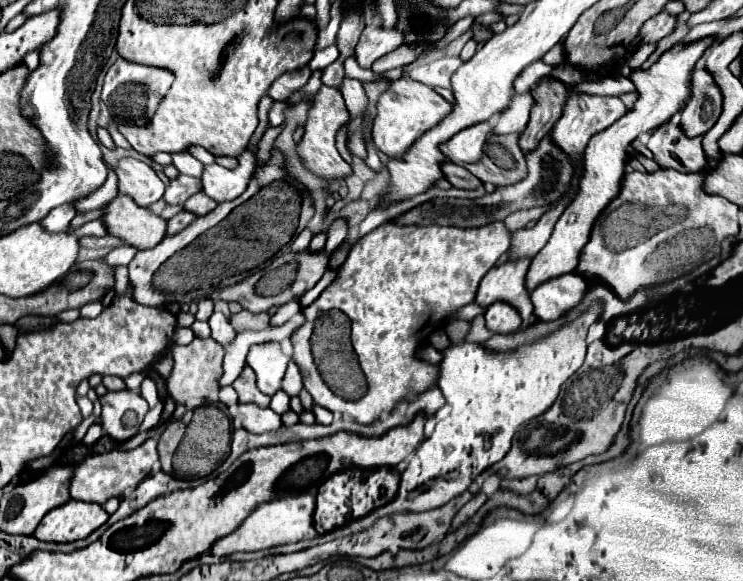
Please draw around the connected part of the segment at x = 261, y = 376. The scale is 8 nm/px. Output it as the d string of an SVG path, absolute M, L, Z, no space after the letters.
M277 342L257 344L249 350L249 356L247 356L247 364L257 374L257 386L267 396L273 396L275 392L281 390L281 380L285 376L289 362L291 358L283 354Z

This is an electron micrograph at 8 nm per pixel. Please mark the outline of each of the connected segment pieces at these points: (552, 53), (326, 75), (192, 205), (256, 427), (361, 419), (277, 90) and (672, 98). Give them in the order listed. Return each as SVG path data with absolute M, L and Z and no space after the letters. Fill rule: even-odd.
M561 42L556 44L545 56L543 56L542 60L551 66L561 65L565 60L563 44Z
M337 58L333 64L329 64L327 68L321 70L321 82L325 86L333 86L333 88L341 88L341 82L345 78L345 72L343 72L343 62Z
M203 191L194 194L185 202L185 210L193 212L195 216L203 216L209 210L213 210L215 206L217 206L217 202L213 202Z
M239 404L239 414L243 416L243 428L253 434L267 434L281 428L281 416L271 408L261 408L257 404Z
M489 222L477 228L455 228L455 226L399 226L399 224L385 224L377 228L377 232L361 238L349 252L345 264L337 270L335 280L321 292L321 296L307 308L303 308L305 324L293 334L293 360L301 368L303 384L311 392L317 406L327 408L329 412L349 414L359 424L373 424L381 418L383 412L393 412L393 408L405 402L407 394L421 394L427 392L437 384L439 366L423 362L417 358L417 348L425 344L425 340L447 324L447 318L455 314L459 308L471 304L477 296L477 288L481 278L497 264L497 260L509 250L511 246L511 230L507 230L505 222ZM341 310L351 318L351 342L361 360L361 368L367 376L369 390L357 402L347 402L337 398L331 388L321 378L315 358L311 354L311 320L317 320L319 312Z
M303 66L303 68L295 70L295 72L287 72L287 74L279 76L279 78L271 84L271 88L267 90L267 96L273 98L275 102L287 100L295 90L301 90L301 88L307 84L307 80L311 78L311 74L313 74L313 72L309 70L309 66Z
M701 40L701 42L689 44L689 46L677 44L675 48L665 52L659 58L659 62L655 62L649 70L637 68L632 72L630 67L619 67L619 74L631 78L637 86L639 98L635 102L635 108L629 110L617 124L609 126L605 132L599 132L597 136L593 136L589 140L589 144L585 148L585 172L583 172L583 178L579 184L579 192L573 198L573 202L565 208L563 216L557 220L549 242L533 258L531 268L525 276L527 292L533 292L537 288L537 284L543 284L545 280L575 272L577 256L579 256L581 248L585 246L585 242L589 240L589 232L591 232L595 218L601 214L601 210L607 206L607 202L613 200L613 196L617 196L621 172L625 170L627 150L629 150L631 142L639 134L647 134L651 130L655 130L657 126L667 122L675 112L681 110L681 104L689 96L687 82L693 72L693 66L707 48L709 48L709 40Z

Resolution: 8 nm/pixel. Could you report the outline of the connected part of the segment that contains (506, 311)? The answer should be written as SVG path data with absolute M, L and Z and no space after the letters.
M495 302L485 312L487 328L495 334L513 334L521 326L521 316L515 308L509 308L509 304Z

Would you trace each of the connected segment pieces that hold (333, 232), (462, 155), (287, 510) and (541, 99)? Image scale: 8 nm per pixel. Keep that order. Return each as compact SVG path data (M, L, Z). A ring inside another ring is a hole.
M343 220L333 222L333 226L331 226L329 234L327 234L327 246L325 246L325 254L327 254L327 256L331 256L331 252L333 252L333 250L337 250L337 248L343 244L345 236L347 236L347 224L345 224Z
M479 122L455 134L445 146L441 146L441 150L451 162L463 162L463 164L473 162L481 158L483 146L491 134L493 134L491 122Z
M299 494L299 496L287 496L281 500L273 500L269 504L261 504L247 520L233 532L233 536L225 536L225 540L217 540L213 544L211 554L213 556L229 556L233 552L257 552L273 546L283 546L291 542L305 540L313 534L313 510L315 510L315 496L313 494Z
M543 78L537 84L537 88L533 90L535 106L531 112L531 120L519 138L519 148L523 154L535 150L549 132L549 128L553 128L553 124L561 116L561 108L565 106L567 96L567 86L553 78Z

